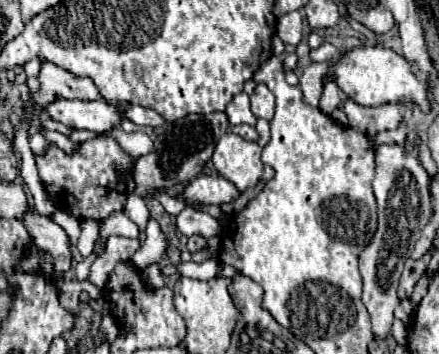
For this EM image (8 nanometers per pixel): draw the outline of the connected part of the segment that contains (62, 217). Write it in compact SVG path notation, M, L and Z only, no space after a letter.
M56 209L53 217L53 221L60 225L67 233L69 237L69 247L71 247L72 258L76 262L83 260L83 256L78 251L77 241L81 233L81 225L77 218L69 215L66 211Z

